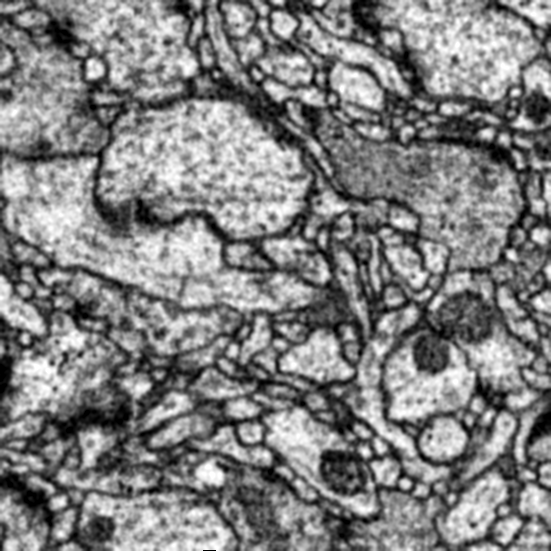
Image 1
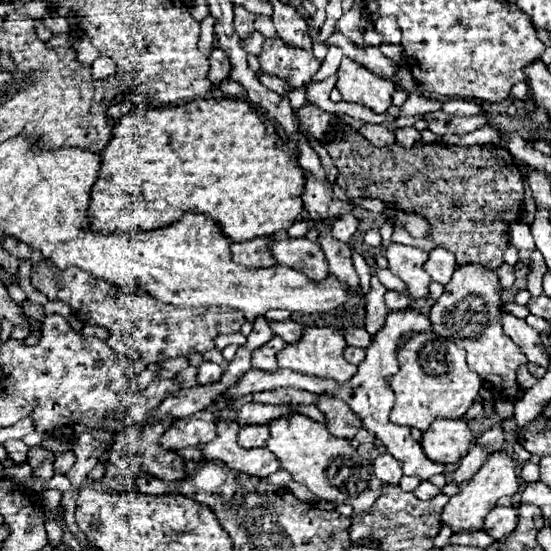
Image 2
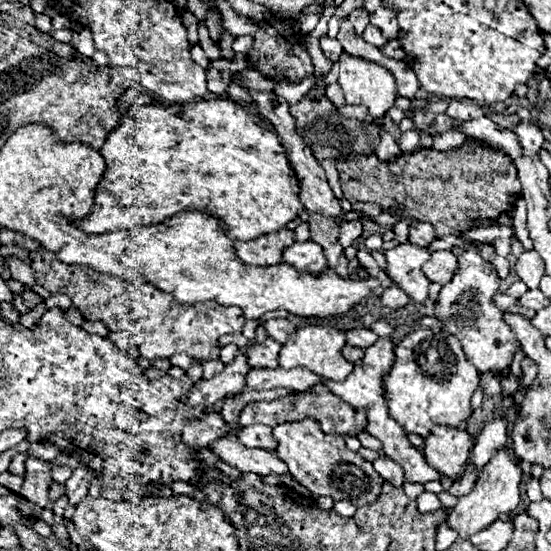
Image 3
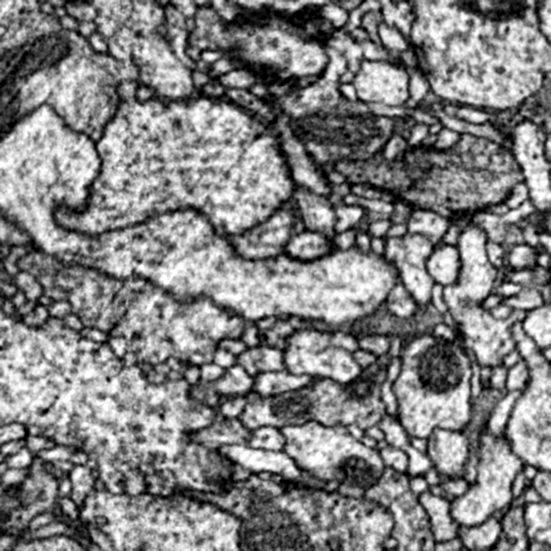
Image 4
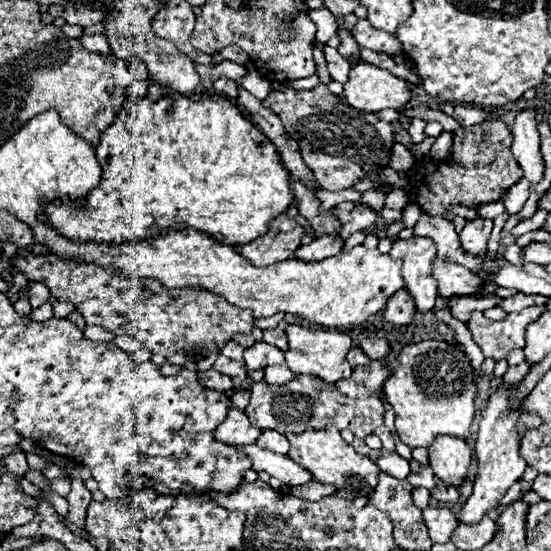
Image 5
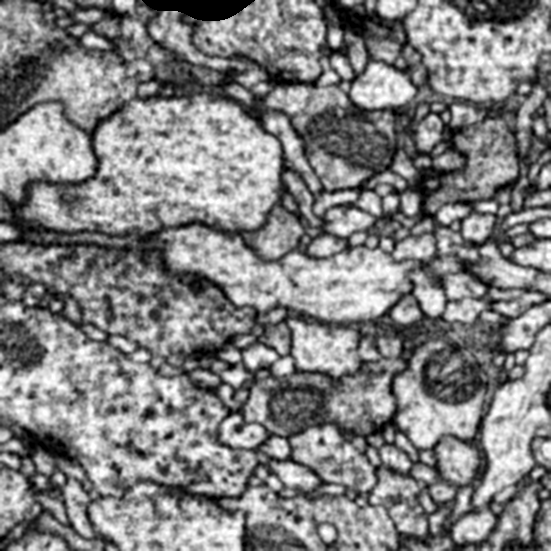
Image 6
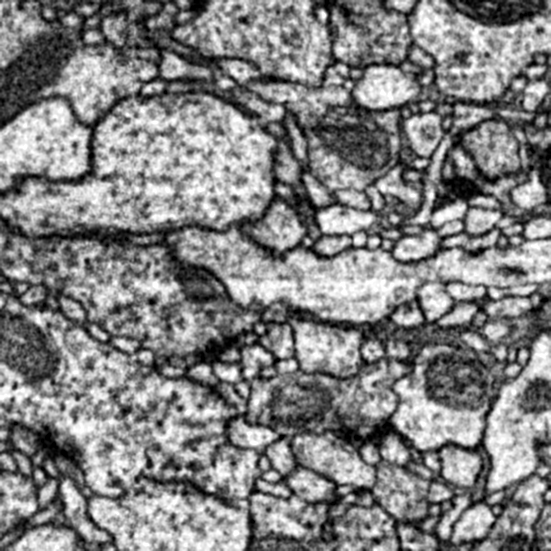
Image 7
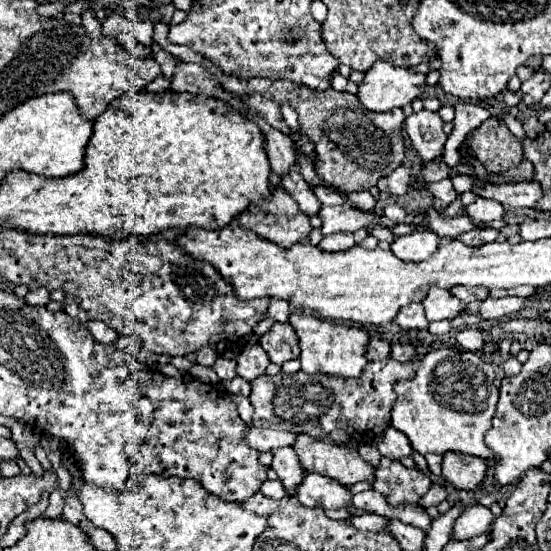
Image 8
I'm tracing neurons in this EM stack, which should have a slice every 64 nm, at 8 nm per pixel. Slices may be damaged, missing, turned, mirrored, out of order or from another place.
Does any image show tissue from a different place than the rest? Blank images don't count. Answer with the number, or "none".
none

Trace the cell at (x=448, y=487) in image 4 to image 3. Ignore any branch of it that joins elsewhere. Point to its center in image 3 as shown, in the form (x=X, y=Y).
(x=462, y=488)

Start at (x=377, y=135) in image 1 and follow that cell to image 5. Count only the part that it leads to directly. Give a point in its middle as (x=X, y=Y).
(x=403, y=162)

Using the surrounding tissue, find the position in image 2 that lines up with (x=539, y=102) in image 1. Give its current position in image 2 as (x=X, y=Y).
(x=538, y=100)

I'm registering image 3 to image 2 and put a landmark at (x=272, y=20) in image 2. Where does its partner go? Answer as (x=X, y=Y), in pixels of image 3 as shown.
(x=264, y=22)

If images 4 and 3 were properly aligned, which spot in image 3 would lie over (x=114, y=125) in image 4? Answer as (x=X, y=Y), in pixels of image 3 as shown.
(x=119, y=130)

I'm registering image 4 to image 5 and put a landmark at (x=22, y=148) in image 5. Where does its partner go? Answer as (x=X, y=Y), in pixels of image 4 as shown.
(x=21, y=136)

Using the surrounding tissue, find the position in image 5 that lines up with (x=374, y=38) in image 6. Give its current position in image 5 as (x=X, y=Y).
(x=370, y=43)

